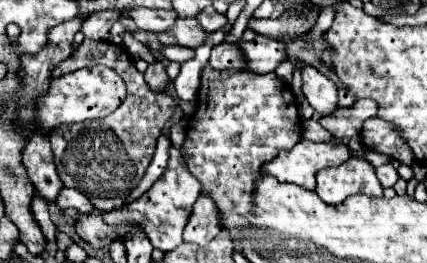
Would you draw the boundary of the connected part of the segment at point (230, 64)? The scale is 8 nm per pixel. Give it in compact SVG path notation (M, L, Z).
M220 43L212 47L210 55L210 65L214 69L234 69L234 71L244 71L246 69L246 57L242 49L234 43Z

